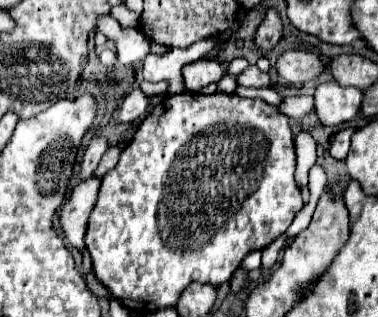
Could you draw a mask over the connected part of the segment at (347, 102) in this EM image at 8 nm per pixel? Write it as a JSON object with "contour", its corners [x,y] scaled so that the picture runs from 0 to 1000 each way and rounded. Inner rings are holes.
{"contour":[[[854,259],[833,284],[833,347],[860,397],[892,397],[934,379],[955,353],[955,322],[955,284],[913,278],[892,259]]]}

